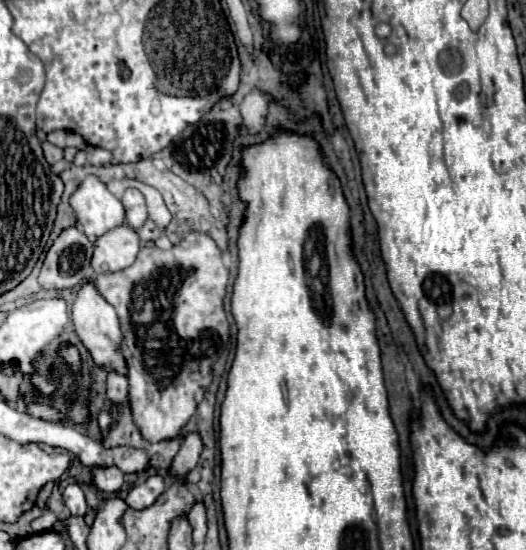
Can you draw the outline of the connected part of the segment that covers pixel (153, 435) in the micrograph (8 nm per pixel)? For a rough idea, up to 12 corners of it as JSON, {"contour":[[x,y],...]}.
{"contour":[[190,232],[94,278],[132,418],[172,440],[228,342],[228,268]]}

